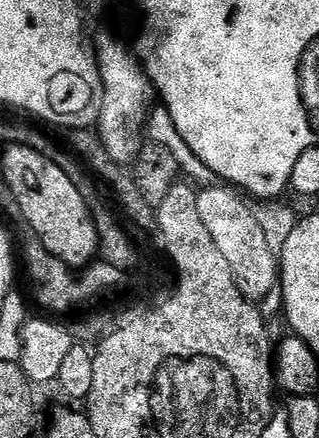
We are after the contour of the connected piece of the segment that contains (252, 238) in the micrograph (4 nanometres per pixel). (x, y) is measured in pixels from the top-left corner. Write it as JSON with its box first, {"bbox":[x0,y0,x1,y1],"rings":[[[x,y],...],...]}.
{"bbox":[197,183,279,303],"rings":[[[221,183],[202,188],[197,195],[199,215],[203,218],[203,224],[211,231],[215,247],[223,251],[223,259],[227,259],[231,267],[239,291],[247,300],[261,303],[272,289],[274,292],[278,288],[279,261],[271,247],[267,247],[267,235],[263,231],[258,214],[249,210],[248,200],[240,201],[236,195],[238,196],[232,188]]]}

